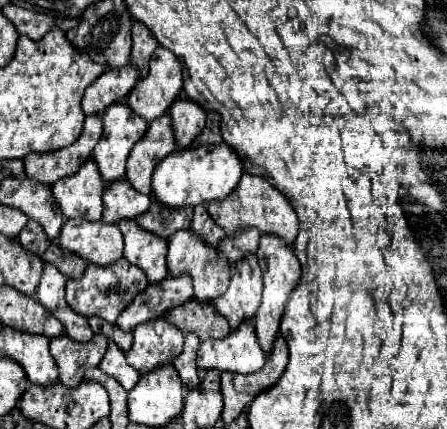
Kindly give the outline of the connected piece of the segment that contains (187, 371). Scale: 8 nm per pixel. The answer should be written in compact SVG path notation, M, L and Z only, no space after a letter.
M185 335L183 351L177 355L177 361L173 361L183 385L189 387L189 389L199 387L199 383L201 383L201 377L199 377L199 371L197 371L197 365L195 365L199 343L201 341L197 339L197 335Z

